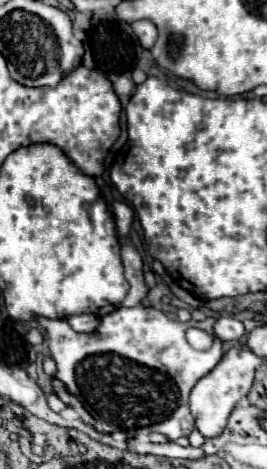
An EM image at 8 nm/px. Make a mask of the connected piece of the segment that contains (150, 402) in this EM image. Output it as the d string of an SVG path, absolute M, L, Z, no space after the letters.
M150 306L116 308L102 318L102 330L94 332L74 332L66 320L38 318L38 324L46 328L50 340L50 354L56 362L56 378L64 382L64 388L74 394L94 420L106 422L112 430L128 432L130 436L148 436L152 432L164 434L168 442L180 436L188 436L194 430L194 416L188 408L188 394L192 386L206 376L222 358L222 342L214 340L210 350L194 350L186 342L186 328L202 328L212 332L214 318L202 322L178 322L168 318L164 312Z

